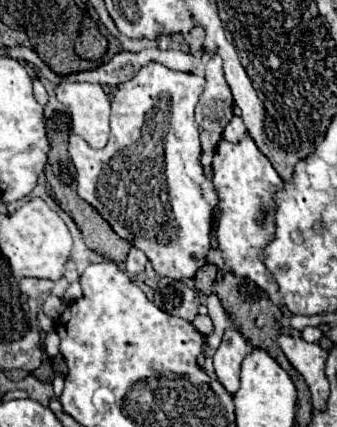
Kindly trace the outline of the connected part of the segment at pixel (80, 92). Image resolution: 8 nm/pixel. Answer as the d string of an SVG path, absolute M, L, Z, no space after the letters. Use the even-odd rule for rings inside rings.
M61 81L55 97L71 113L71 133L81 135L93 149L103 149L109 141L109 99L101 85Z

